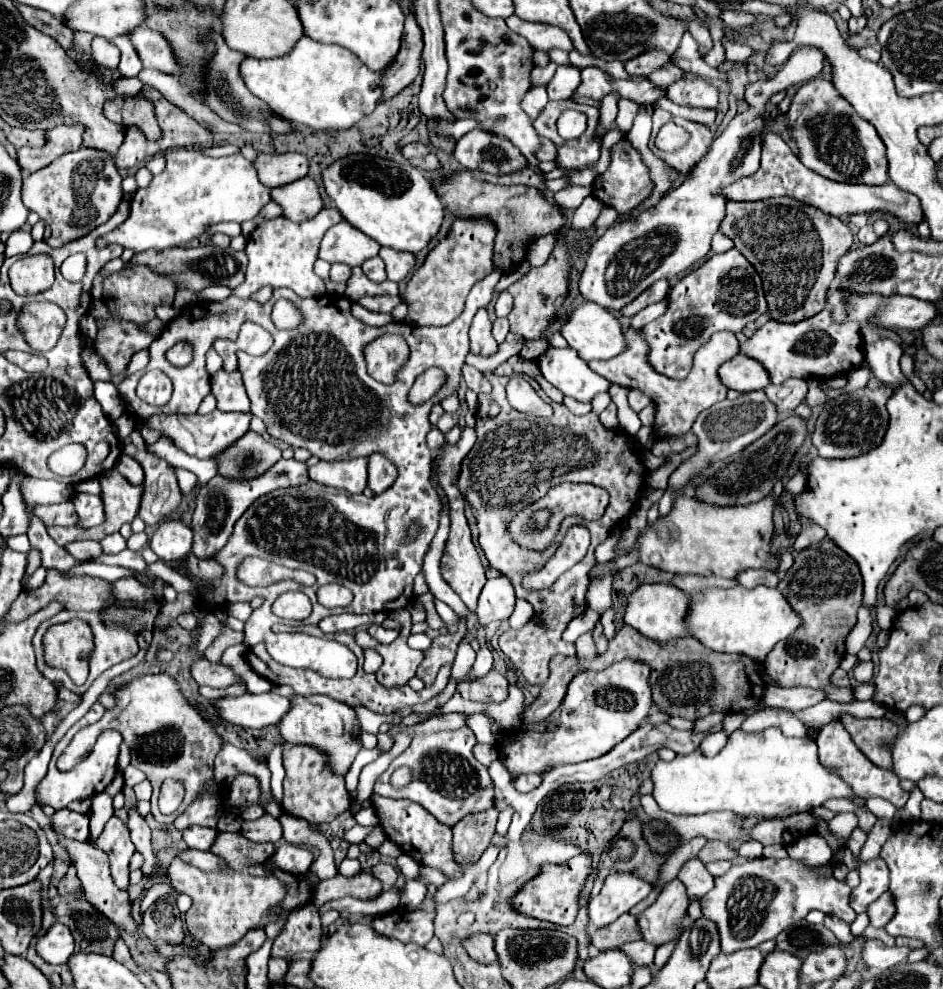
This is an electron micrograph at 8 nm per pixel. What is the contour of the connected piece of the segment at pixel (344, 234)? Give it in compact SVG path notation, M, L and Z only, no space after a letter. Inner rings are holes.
M341 221L325 233L325 237L321 241L319 259L343 261L349 267L355 267L355 265L363 265L363 261L375 257L379 253L379 249L381 249L381 245L377 241L371 241L371 237L367 237L359 229L351 227L347 221Z

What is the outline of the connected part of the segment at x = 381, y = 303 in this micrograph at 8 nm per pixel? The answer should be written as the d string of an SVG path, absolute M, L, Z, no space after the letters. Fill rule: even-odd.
M381 295L381 297L361 297L357 299L359 305L363 305L365 309L369 311L379 311L379 313L391 313L403 299L401 297L387 297L387 295Z

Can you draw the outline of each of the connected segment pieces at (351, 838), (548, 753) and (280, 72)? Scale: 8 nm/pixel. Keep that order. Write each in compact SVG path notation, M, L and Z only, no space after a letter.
M355 825L353 828L345 832L345 839L350 844L357 844L363 842L366 836L375 828L375 826L362 827Z
M623 659L599 673L579 673L569 683L561 709L561 723L555 731L517 733L517 737L499 751L499 759L513 777L519 773L543 773L543 769L561 763L581 763L601 757L631 735L651 709L649 667L641 661Z
M303 37L297 47L277 59L247 59L241 63L247 89L263 99L275 113L299 125L339 131L349 129L365 115L375 111L383 95L381 73L371 71L355 53L339 45L323 45Z

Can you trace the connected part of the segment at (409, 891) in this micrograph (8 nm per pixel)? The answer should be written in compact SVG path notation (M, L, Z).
M409 879L405 883L405 889L401 893L401 907L403 909L421 909L421 903L427 897L427 885L415 879Z

